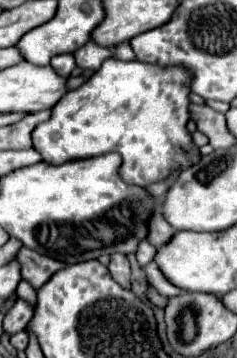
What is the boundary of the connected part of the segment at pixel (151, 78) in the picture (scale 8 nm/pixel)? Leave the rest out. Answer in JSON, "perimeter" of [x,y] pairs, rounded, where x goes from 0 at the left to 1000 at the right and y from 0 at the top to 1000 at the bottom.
{"perimeter":[[[464,156],[338,246],[287,251],[245,279],[203,341],[160,346],[135,369],[143,413],[211,458],[498,425],[515,436],[515,503],[599,525],[684,508],[852,441],[785,358],[802,218],[819,207],[776,184],[633,184],[591,168],[532,173]]]}

